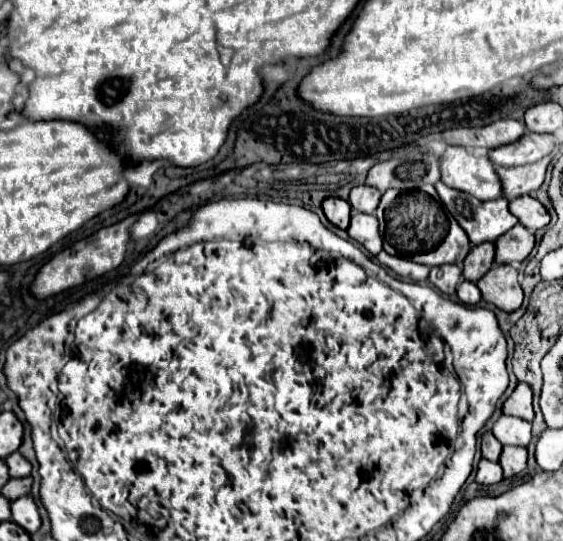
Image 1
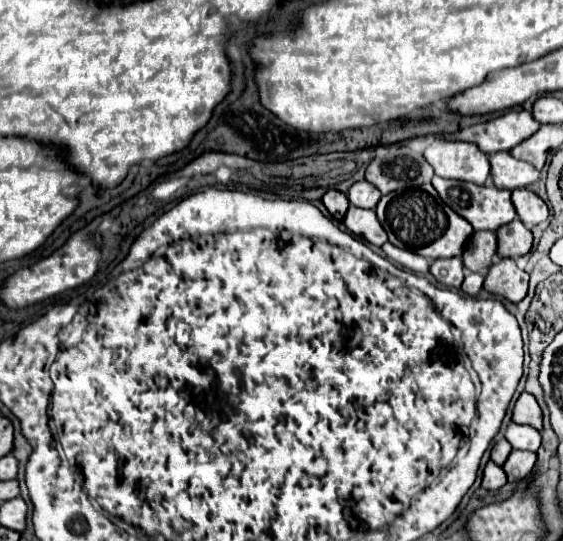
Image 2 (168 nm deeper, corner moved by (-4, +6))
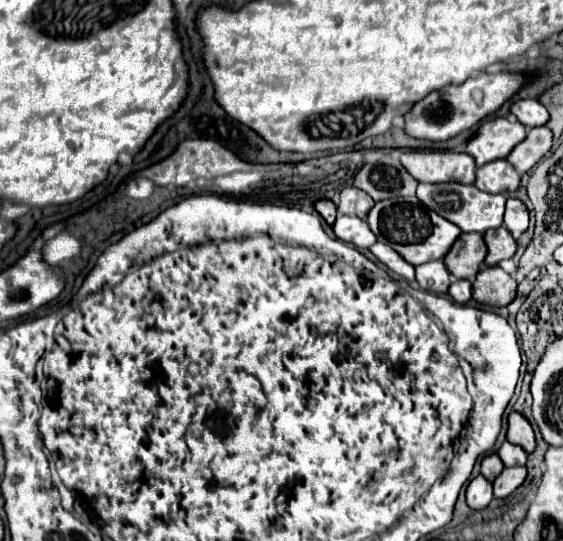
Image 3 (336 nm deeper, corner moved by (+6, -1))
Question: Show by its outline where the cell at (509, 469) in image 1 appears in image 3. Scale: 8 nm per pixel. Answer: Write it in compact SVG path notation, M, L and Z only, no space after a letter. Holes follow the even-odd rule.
M523 466L517 468L503 468L503 472L493 482L493 496L495 498L507 498L517 486L523 484L527 470Z

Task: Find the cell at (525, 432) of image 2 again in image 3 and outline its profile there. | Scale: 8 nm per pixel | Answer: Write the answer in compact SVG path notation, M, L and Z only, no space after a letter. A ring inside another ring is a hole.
M503 442L503 446L499 448L497 454L505 466L525 466L525 462L527 462L527 452L511 442Z

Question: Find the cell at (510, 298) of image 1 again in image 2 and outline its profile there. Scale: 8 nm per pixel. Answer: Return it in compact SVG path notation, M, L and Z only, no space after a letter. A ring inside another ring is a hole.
M501 259L495 265L491 265L483 289L511 303L519 303L527 295L527 283L529 275L521 271L513 259Z

